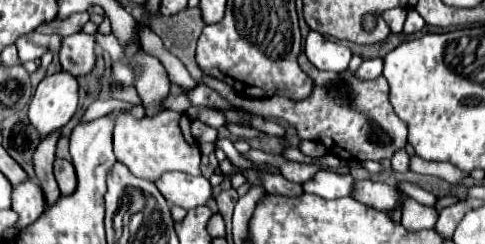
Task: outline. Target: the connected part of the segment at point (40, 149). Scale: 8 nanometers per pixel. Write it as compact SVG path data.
M55 130L51 134L47 134L41 144L37 146L35 150L35 156L33 156L33 164L35 164L35 174L39 178L39 184L43 188L43 194L49 202L49 206L61 196L59 188L57 188L57 182L53 178L53 162L55 162L55 146L57 146L57 140L61 136L61 130Z

